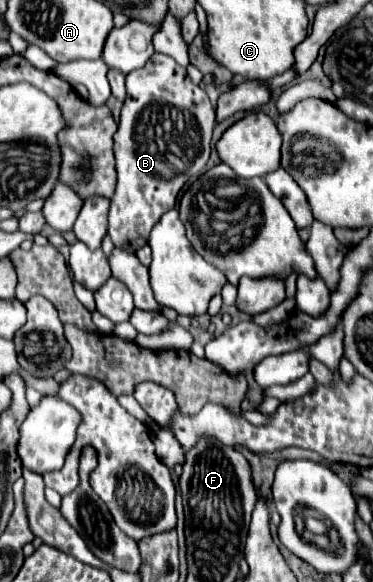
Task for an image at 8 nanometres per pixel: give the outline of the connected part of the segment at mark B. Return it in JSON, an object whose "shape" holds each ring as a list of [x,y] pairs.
{"shape":[[[154,52],[152,58],[138,70],[132,70],[128,76],[126,76],[126,100],[124,100],[124,106],[122,106],[122,112],[120,112],[120,124],[118,124],[118,132],[114,134],[114,156],[116,156],[116,172],[118,172],[118,186],[116,186],[116,194],[112,198],[112,204],[110,204],[110,224],[108,224],[108,234],[114,242],[116,248],[122,248],[122,250],[138,250],[142,246],[148,244],[148,236],[150,236],[150,230],[154,228],[154,224],[160,220],[160,216],[168,210],[172,210],[176,206],[176,200],[178,200],[178,194],[180,190],[190,184],[194,178],[198,180],[204,172],[206,172],[206,162],[208,162],[208,156],[210,156],[210,138],[212,138],[212,130],[216,126],[216,112],[214,112],[214,106],[210,104],[208,100],[208,94],[192,84],[192,80],[188,78],[186,74],[186,68],[178,66],[170,56],[166,54],[160,54],[160,52]]]}

